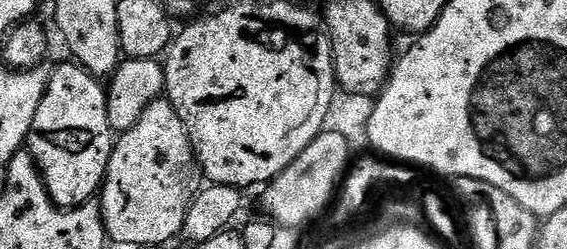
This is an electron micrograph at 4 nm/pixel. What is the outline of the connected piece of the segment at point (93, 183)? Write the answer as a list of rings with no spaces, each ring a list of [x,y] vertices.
[[[69,64],[51,72],[44,99],[40,99],[40,107],[36,107],[36,119],[32,119],[28,138],[28,152],[37,161],[48,195],[59,209],[75,209],[77,205],[84,205],[101,190],[116,144],[115,131],[108,123],[108,103],[103,82],[81,65]]]

